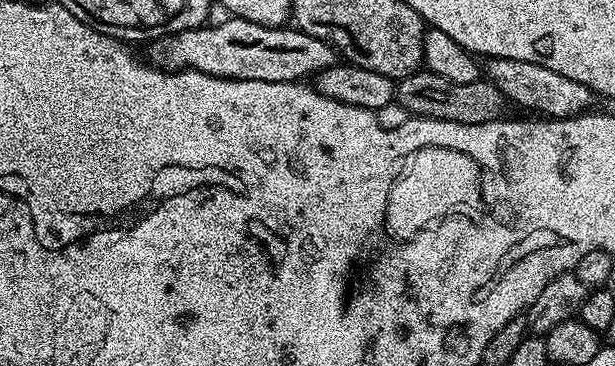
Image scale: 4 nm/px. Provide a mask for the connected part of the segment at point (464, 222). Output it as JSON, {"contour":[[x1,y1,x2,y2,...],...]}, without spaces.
{"contour":[[452,146,424,147,411,152,407,172,395,176,395,184,383,208,381,222,386,235,380,253,397,255,417,246,419,240,440,237,451,220,454,239,459,240,467,232,479,232,493,214,486,183,485,162,473,158,473,154,457,152]]}

